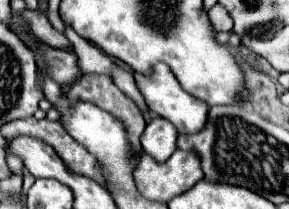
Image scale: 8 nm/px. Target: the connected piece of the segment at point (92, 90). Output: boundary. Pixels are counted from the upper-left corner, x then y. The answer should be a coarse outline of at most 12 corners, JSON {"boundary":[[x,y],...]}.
{"boundary":[[84,74],[68,94],[94,102],[126,124],[142,154],[144,116],[108,76]]}

